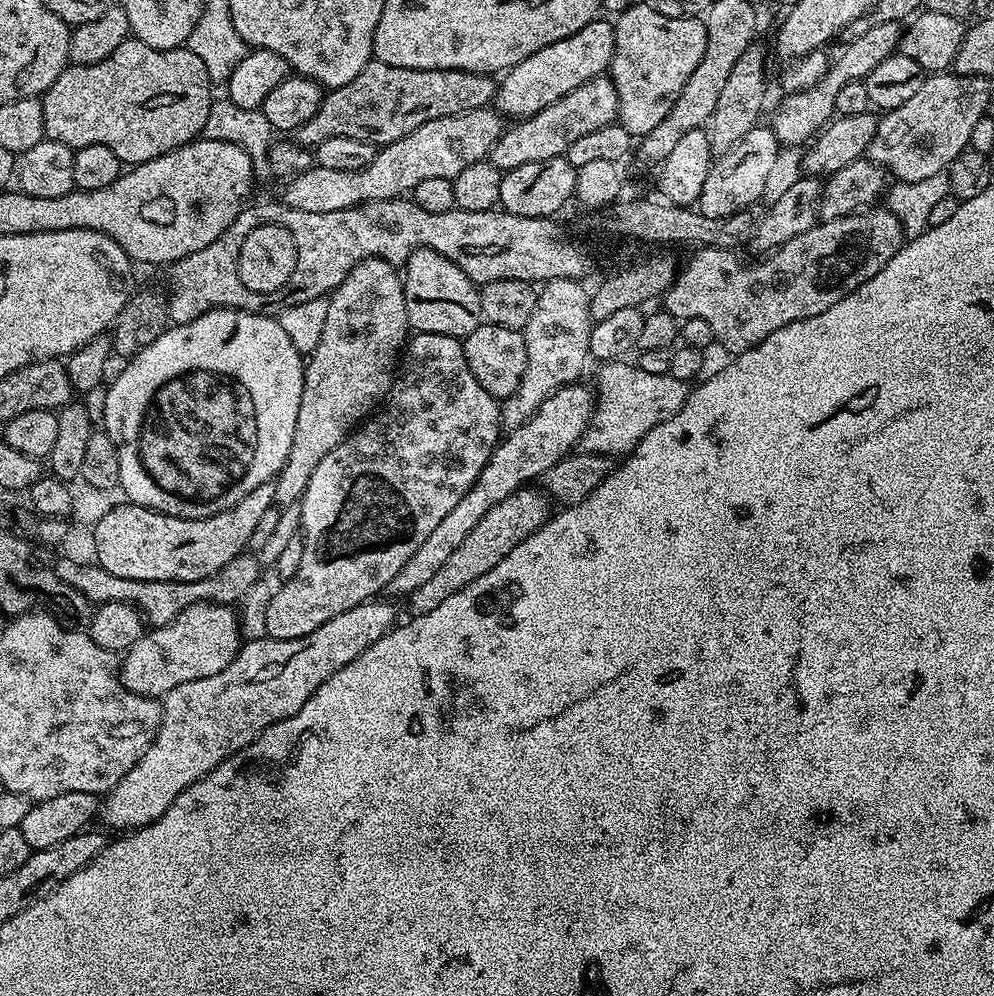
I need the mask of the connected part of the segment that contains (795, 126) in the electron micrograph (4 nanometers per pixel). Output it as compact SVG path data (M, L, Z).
M891 20L885 24L872 23L870 30L858 38L847 41L843 46L844 53L833 59L828 66L828 72L817 82L801 92L785 95L776 117L770 121L770 127L781 142L781 145L802 144L807 145L819 133L825 124L833 119L836 111L838 90L846 86L851 80L864 80L876 66L886 61L886 58L899 49L902 28L897 21Z

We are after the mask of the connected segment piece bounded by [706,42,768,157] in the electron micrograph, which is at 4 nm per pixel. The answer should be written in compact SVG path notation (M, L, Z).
M760 42L752 43L738 58L734 70L730 70L730 79L726 81L722 89L722 95L718 97L718 103L714 105L714 114L706 125L710 138L710 150L713 157L726 154L746 134L750 134L752 128L761 123L760 115L764 112L764 91L768 88L768 80L764 77L764 48Z

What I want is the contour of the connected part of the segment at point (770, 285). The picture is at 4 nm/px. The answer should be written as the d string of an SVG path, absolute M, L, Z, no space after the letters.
M873 206L867 210L857 210L848 216L817 222L806 234L790 238L782 247L771 253L761 264L747 268L739 260L737 253L723 248L700 246L688 260L688 265L679 269L678 275L662 297L663 311L683 322L690 318L702 318L710 325L710 330L717 345L728 351L728 354L739 354L758 346L774 330L802 318L814 318L822 310L830 310L834 302L846 298L862 282L874 278L894 254L906 243L906 237L898 218L887 207Z

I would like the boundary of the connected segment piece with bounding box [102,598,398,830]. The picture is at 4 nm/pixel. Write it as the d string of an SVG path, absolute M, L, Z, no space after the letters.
M373 598L366 604L354 606L302 638L248 640L226 670L218 670L218 674L210 674L210 678L198 678L194 682L174 686L174 690L162 697L164 717L152 737L152 743L136 759L135 766L103 797L102 820L104 816L110 827L124 828L120 830L145 828L172 805L174 798L178 798L186 786L210 774L210 770L214 770L226 757L250 746L250 742L259 738L274 722L282 722L298 714L298 710L306 706L310 694L314 694L314 690L318 690L330 674L354 662L362 650L374 646L378 638L392 631L398 617L395 606L387 602L392 603L384 598Z

